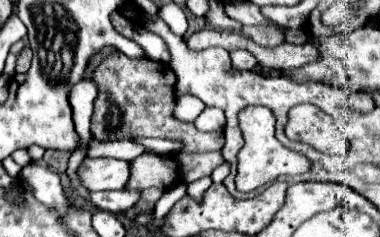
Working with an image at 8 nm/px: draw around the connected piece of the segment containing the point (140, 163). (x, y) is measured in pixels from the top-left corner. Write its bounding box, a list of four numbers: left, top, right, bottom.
[124,154,180,218]

